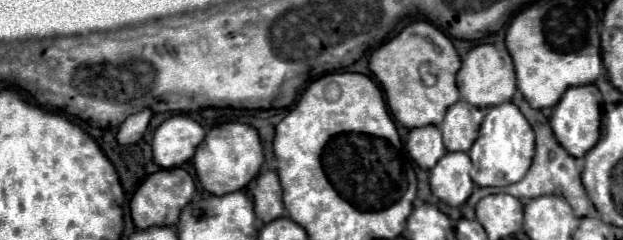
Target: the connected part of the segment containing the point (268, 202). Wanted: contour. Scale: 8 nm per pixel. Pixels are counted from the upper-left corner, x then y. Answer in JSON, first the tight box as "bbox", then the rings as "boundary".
{"bbox":[252,171,284,223],"boundary":[[[264,171],[254,179],[252,197],[254,197],[254,211],[262,223],[270,223],[284,215],[282,187],[276,171]]]}

